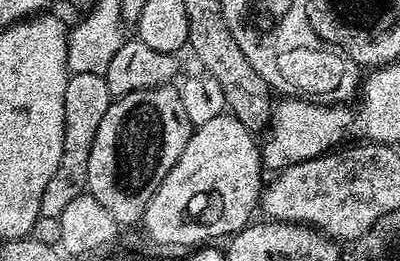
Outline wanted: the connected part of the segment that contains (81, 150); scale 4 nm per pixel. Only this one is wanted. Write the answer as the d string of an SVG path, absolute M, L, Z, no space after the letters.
M72 73L66 83L64 96L64 142L62 143L62 159L58 159L58 171L50 175L50 183L46 183L46 191L42 191L40 215L42 217L59 217L73 199L88 188L88 160L90 147L94 143L94 135L98 135L98 127L102 123L102 115L113 103L113 96L107 86L103 73Z

